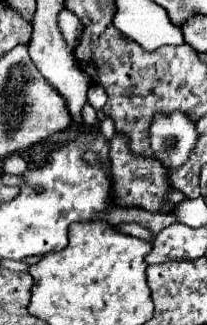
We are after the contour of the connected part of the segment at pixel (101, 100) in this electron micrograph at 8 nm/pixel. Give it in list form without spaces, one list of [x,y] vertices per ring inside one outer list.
[[[92,85],[90,87],[90,91],[88,91],[88,103],[92,105],[92,107],[96,107],[96,109],[102,109],[104,105],[106,105],[106,93],[104,93],[104,89],[102,89],[102,85]]]

